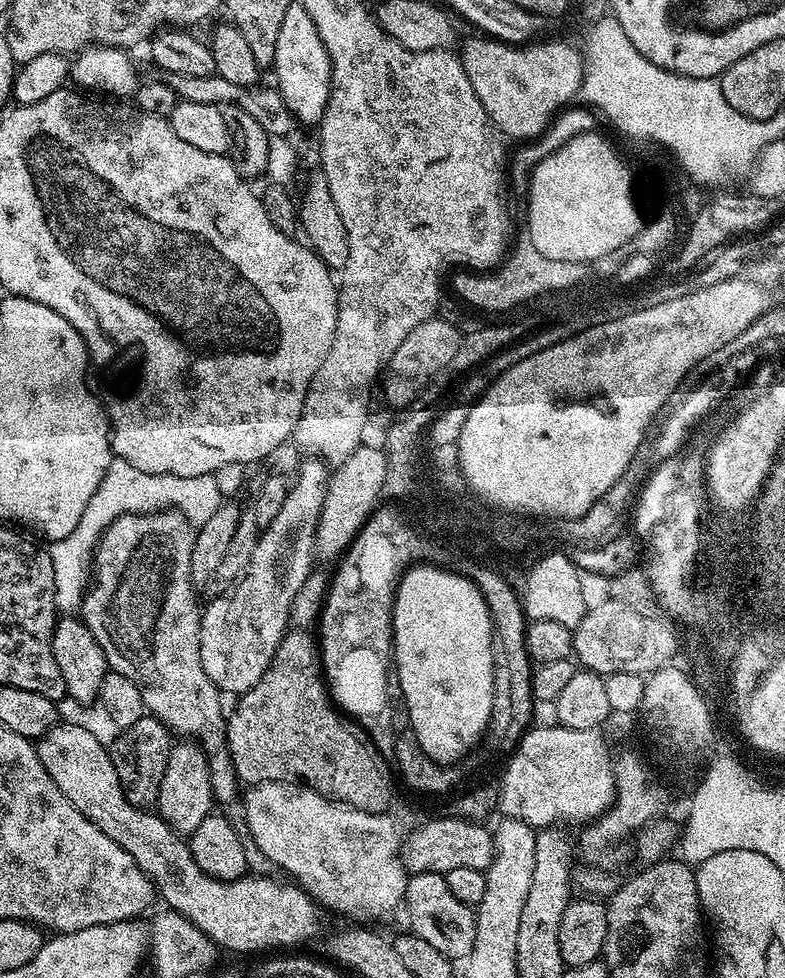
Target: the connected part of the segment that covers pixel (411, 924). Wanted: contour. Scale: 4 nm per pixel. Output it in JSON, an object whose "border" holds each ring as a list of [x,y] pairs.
{"border":[[[418,872],[408,877],[403,911],[408,911],[407,927],[418,938],[430,942],[447,960],[463,961],[471,956],[476,941],[476,913],[458,898],[446,886],[446,878],[439,872]]]}

